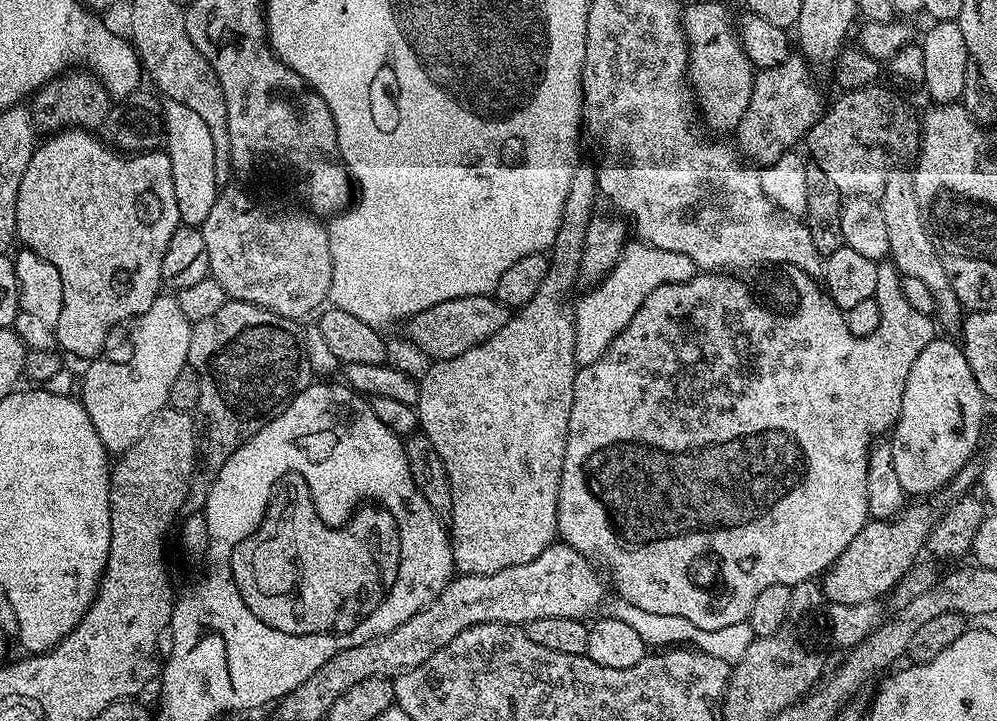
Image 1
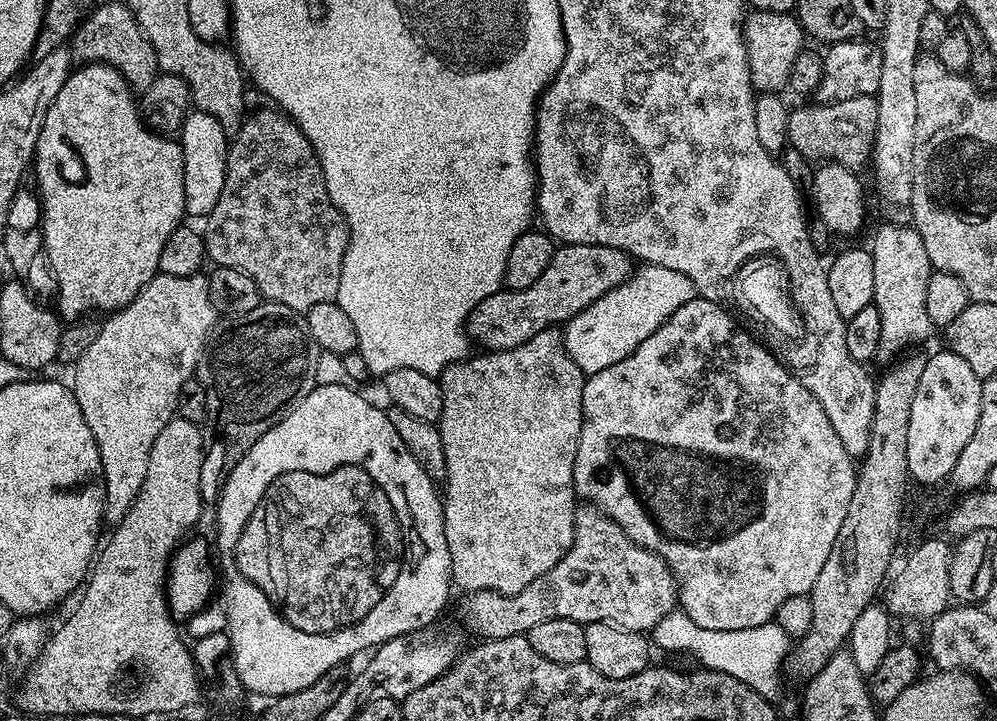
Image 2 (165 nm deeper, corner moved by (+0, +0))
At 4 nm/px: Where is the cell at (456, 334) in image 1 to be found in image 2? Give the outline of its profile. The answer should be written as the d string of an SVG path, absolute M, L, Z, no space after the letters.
M560 244L550 258L550 266L546 266L546 270L542 270L542 274L538 277L538 282L534 282L534 286L517 292L498 291L490 294L490 298L478 302L478 306L474 306L466 325L469 341L473 345L481 344L481 349L490 352L501 352L510 350L514 346L522 346L522 342L530 342L530 338L534 338L534 334L538 334L542 330L567 324L580 311L586 310L596 299L602 298L604 294L614 290L618 285L626 283L633 271L634 264L628 253L617 248L601 244Z

